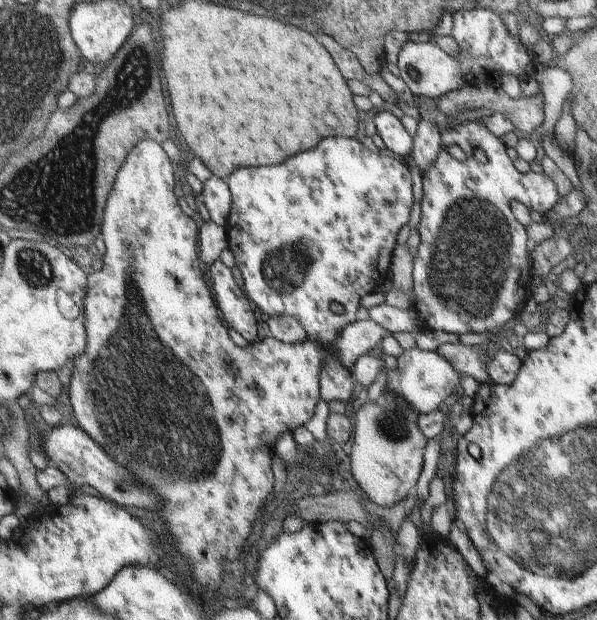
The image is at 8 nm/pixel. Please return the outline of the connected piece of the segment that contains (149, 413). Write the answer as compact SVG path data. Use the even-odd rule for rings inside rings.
M142 140L127 158L125 166L117 178L117 184L114 191L111 192L104 218L103 235L107 246L106 255L102 257L104 267L103 270L92 273L91 290L87 296L87 332L90 342L87 352L75 361L70 400L77 424L83 430L87 430L115 460L119 461L119 464L129 468L143 484L151 486L159 496L163 494L161 496L163 506L157 510L149 510L149 512L161 514L167 518L167 520L163 520L167 524L165 530L169 532L169 536L173 536L177 540L174 543L175 549L179 548L179 552L183 552L187 562L193 562L195 578L203 586L219 588L225 574L225 560L241 556L245 544L249 546L247 541L251 538L253 528L257 524L255 523L257 514L263 510L264 502L267 502L271 492L275 490L273 457L276 455L276 442L279 442L279 436L285 432L295 432L295 430L299 430L299 427L305 426L313 418L317 402L322 399L320 378L323 354L321 354L321 348L315 342L311 342L308 337L303 342L293 344L279 340L272 335L255 341L247 347L237 346L237 342L229 334L229 326L223 322L221 306L205 280L201 256L197 258L197 242L199 242L199 254L201 254L201 228L199 229L199 240L197 240L197 222L193 222L193 217L187 216L183 212L183 208L179 204L180 198L175 194L177 178L173 163L171 156L167 154L167 150L159 141ZM191 452L209 454L209 456L173 456L173 454L191 454Z

